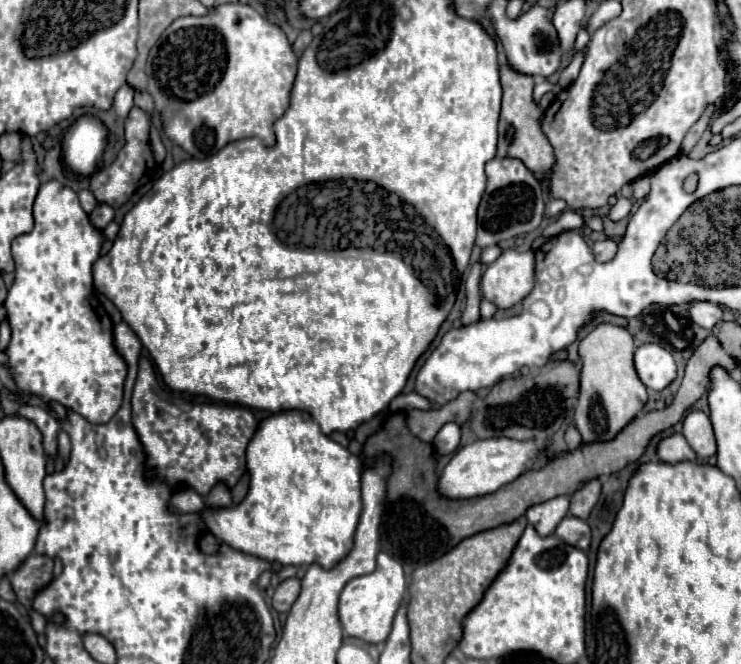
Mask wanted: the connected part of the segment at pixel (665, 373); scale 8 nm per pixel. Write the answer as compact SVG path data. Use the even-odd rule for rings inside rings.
M654 343L640 345L634 351L634 365L642 383L652 391L662 391L676 379L674 357Z

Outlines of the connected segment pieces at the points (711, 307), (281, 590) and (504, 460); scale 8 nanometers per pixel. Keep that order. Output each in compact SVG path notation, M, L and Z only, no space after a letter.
M692 301L688 303L690 317L704 329L712 329L722 321L722 307L710 301Z
M292 577L292 579L286 579L282 581L276 591L274 591L274 597L272 597L272 607L276 611L288 611L294 603L294 599L298 597L298 591L300 591L300 579L298 577Z
M492 437L492 439L478 439L472 441L464 447L460 447L450 463L444 467L440 481L438 481L438 491L450 499L468 499L468 497L480 497L498 491L506 483L512 483L528 471L528 463L538 457L540 449L534 439L528 441L516 441L508 437Z

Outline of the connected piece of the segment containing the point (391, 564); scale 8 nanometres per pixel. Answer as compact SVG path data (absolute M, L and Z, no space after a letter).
M380 553L378 555L378 565L370 575L360 575L348 581L340 593L340 603L338 603L338 617L342 623L342 629L348 637L356 637L360 641L380 645L386 641L390 635L392 619L396 609L402 603L406 591L406 581L404 581L404 571L398 561L394 561L390 555Z

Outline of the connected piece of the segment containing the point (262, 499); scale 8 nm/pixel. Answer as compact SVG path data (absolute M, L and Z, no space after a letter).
M282 411L282 413L276 413L268 419L264 419L254 435L254 439L250 441L248 445L248 451L246 451L246 457L248 457L248 471L250 471L250 491L246 495L246 499L240 503L240 505L234 505L234 507L224 507L224 509L218 509L218 511L202 511L202 517L208 525L208 529L226 545L230 545L232 549L236 551L242 551L246 555L254 555L254 557L260 557L268 563L280 563L280 565L312 565L312 563L318 563L320 567L324 569L332 569L336 563L340 563L350 551L352 551L352 545L354 545L354 533L356 533L356 527L358 527L358 519L360 519L360 513L362 513L362 495L360 495L360 481L362 481L362 461L360 457L352 455L348 449L344 449L342 445L338 445L336 441L332 441L330 437L326 437L324 433L320 433L318 425L306 415L306 413L300 413L300 411Z

